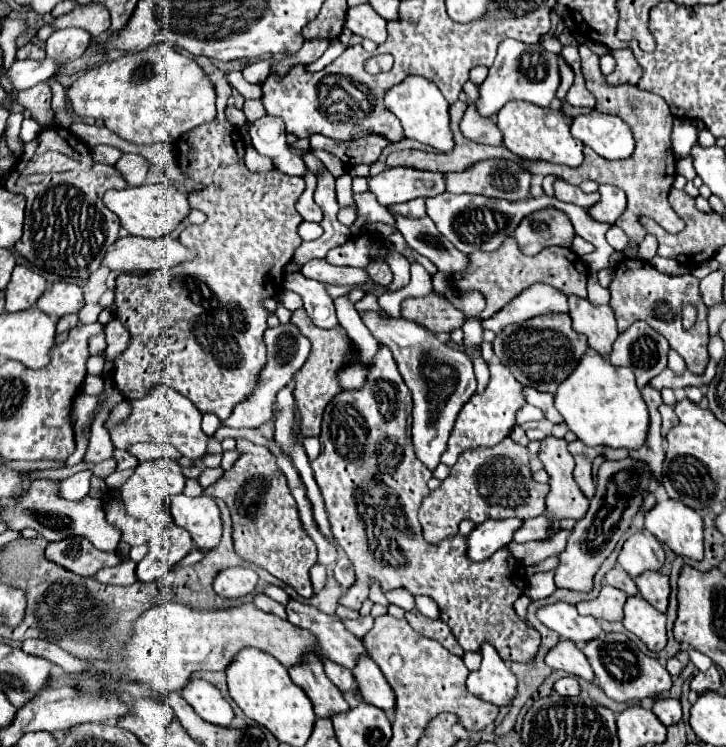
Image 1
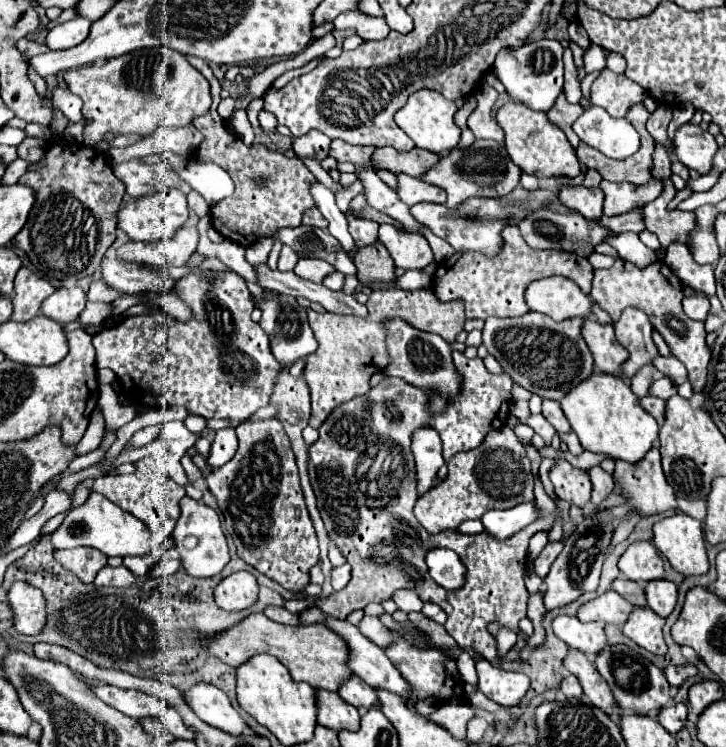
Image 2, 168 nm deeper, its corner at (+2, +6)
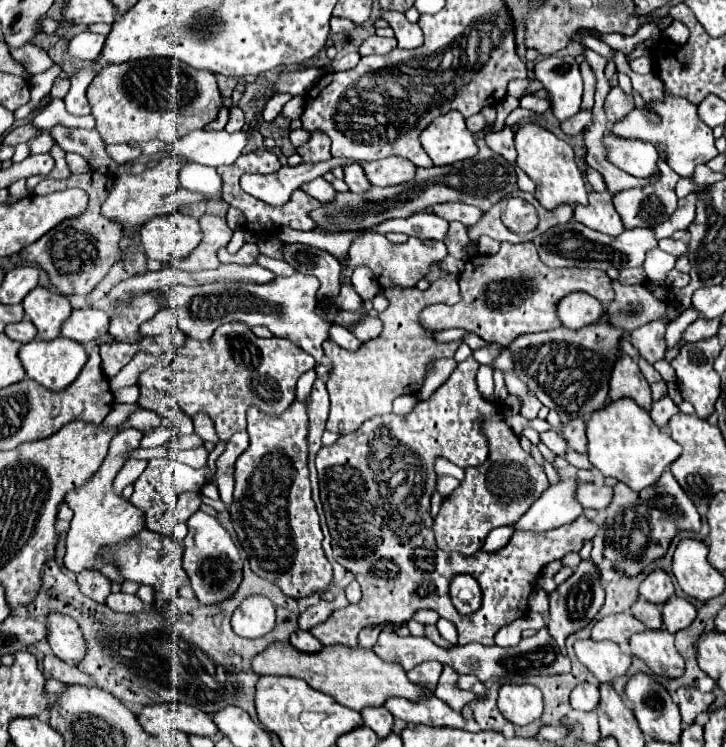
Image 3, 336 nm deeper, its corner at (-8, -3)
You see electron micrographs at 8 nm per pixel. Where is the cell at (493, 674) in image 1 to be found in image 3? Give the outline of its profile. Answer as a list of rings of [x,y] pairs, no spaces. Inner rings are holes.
[[[531,684],[501,686],[497,698],[499,712],[515,726],[527,726],[543,714],[543,696]]]

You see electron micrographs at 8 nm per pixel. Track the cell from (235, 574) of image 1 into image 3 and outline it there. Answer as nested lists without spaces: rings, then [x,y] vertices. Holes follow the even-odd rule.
[[[249,596],[235,610],[231,626],[237,636],[247,640],[269,634],[275,628],[275,608],[271,600],[265,596]]]

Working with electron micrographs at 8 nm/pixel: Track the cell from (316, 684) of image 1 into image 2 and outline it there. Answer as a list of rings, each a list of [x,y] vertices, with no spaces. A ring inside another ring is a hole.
[[[317,689],[315,701],[317,701],[319,725],[335,731],[341,731],[341,729],[355,731],[359,727],[359,711],[353,705],[345,703],[337,693],[327,689]]]

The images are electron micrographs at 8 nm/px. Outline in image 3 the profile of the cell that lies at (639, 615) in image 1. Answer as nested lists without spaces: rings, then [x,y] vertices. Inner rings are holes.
[[[667,630],[641,632],[629,640],[631,654],[641,658],[649,670],[663,678],[679,678],[685,672],[685,662],[673,646],[673,636]]]

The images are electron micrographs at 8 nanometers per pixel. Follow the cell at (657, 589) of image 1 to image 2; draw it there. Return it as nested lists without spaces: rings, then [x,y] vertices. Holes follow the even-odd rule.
[[[653,579],[645,583],[645,595],[647,605],[661,617],[667,617],[677,603],[677,585],[667,579]]]

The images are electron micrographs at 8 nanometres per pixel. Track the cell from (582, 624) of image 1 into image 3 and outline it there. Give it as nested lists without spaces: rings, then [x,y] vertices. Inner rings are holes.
[[[579,640],[575,642],[575,654],[601,684],[611,684],[615,678],[627,674],[631,666],[631,656],[609,640]]]

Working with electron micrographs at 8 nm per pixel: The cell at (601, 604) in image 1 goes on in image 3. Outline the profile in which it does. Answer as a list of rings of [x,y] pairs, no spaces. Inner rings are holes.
[[[623,612],[623,614],[613,614],[607,616],[599,622],[595,622],[593,626],[593,640],[611,640],[615,644],[623,644],[629,640],[629,636],[637,634],[637,632],[645,632],[647,628],[643,626],[643,622],[639,622],[633,614]]]

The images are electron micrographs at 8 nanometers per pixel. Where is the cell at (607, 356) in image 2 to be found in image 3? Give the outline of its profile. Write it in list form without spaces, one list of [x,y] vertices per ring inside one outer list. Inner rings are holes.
[[[621,354],[619,362],[613,368],[613,376],[609,382],[609,398],[621,400],[631,398],[647,412],[651,410],[651,390],[647,380],[643,380],[643,374],[639,372],[639,366],[627,356]]]

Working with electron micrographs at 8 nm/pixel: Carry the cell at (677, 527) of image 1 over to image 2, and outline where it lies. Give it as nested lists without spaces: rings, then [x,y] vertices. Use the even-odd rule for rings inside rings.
[[[683,511],[657,521],[653,525],[653,545],[683,575],[703,575],[709,569],[703,523]]]

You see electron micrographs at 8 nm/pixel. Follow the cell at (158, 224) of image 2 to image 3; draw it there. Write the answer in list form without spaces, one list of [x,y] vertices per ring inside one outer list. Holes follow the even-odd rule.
[[[187,214],[157,216],[149,220],[139,234],[147,258],[161,264],[187,258],[203,238],[199,220]]]

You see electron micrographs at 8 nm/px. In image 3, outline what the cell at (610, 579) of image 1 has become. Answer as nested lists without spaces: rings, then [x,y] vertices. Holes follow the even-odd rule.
[[[639,596],[639,600],[633,604],[631,612],[633,612],[633,616],[639,618],[649,630],[659,630],[659,628],[663,628],[661,608],[655,606],[655,604],[647,604],[647,600],[643,600],[643,596]]]

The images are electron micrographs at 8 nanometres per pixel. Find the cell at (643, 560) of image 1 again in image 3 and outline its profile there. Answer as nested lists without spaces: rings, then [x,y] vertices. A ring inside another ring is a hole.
[[[653,570],[639,588],[639,594],[651,604],[665,604],[673,596],[673,582],[667,572]]]

